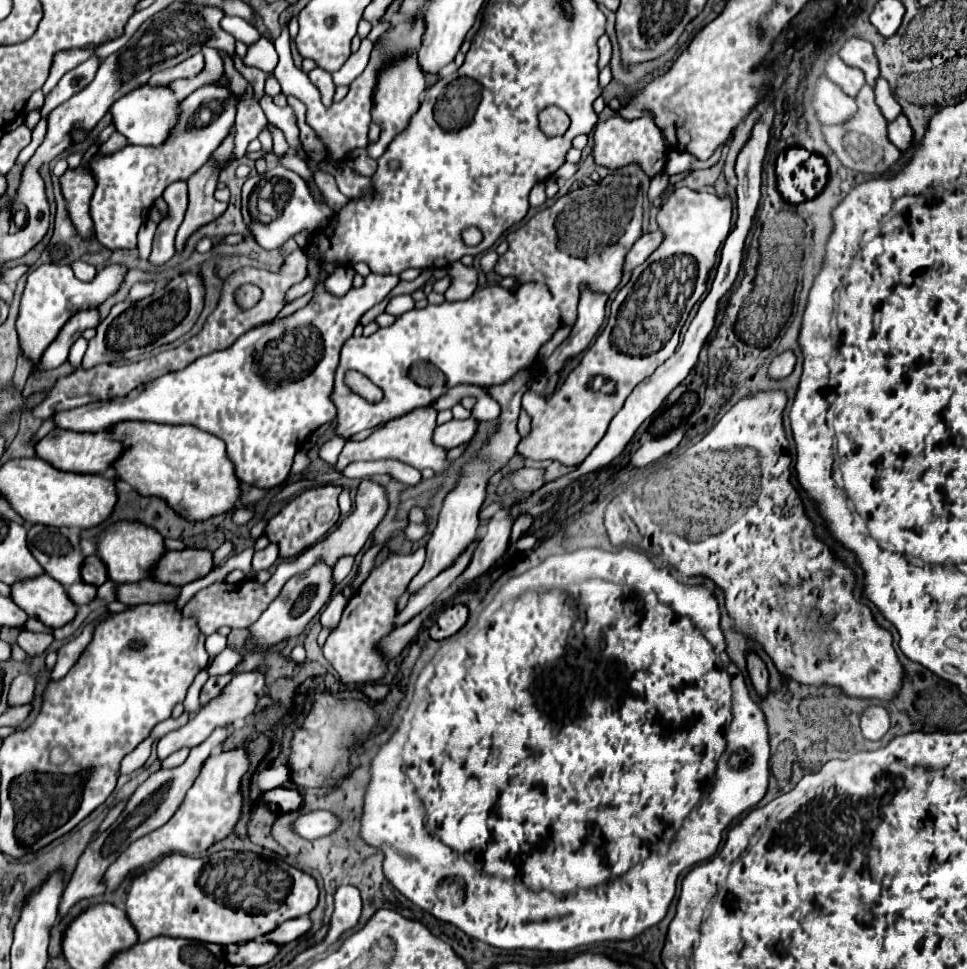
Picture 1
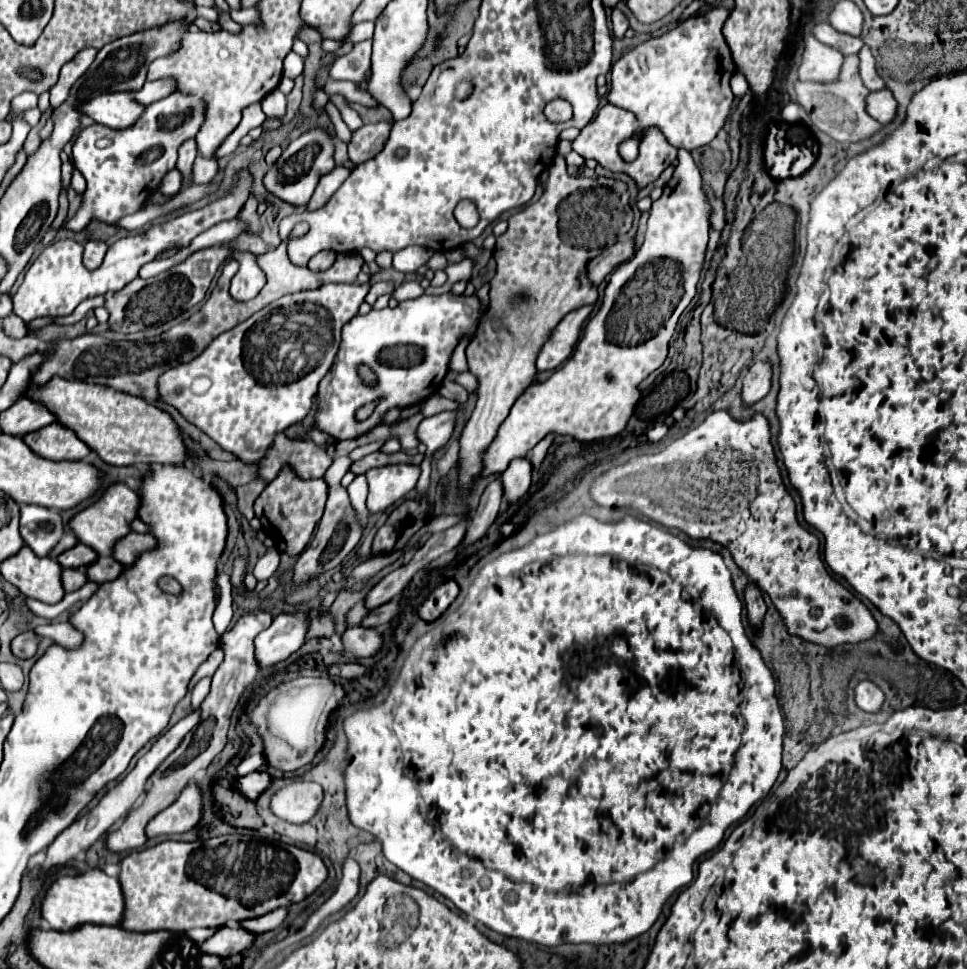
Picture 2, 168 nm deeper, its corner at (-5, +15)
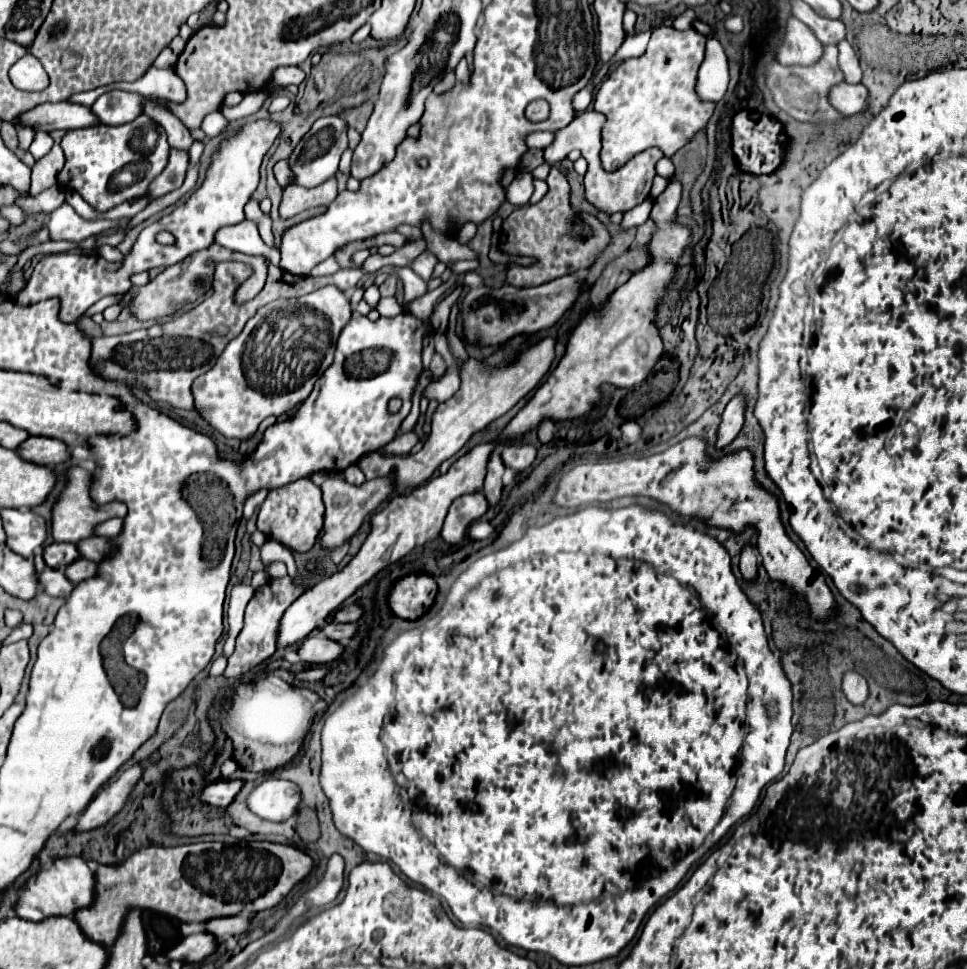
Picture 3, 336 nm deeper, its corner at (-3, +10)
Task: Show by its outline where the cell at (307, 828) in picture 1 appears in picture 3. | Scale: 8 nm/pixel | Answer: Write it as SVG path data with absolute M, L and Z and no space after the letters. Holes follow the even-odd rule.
M266 778L250 796L248 808L270 822L284 822L300 808L300 790L290 780Z

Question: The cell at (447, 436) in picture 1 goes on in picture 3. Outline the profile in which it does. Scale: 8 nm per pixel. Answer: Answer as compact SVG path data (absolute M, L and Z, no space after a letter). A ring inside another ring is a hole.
M408 432L408 434L394 438L386 446L382 446L378 452L382 452L382 454L408 454L418 442L420 442L420 436L416 432Z

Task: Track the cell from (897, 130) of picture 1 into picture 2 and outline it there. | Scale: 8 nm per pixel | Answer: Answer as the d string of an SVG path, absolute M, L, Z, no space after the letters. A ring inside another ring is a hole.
M880 89L880 91L872 91L866 97L866 111L880 123L890 123L896 115L896 101L894 97L890 97L888 89Z

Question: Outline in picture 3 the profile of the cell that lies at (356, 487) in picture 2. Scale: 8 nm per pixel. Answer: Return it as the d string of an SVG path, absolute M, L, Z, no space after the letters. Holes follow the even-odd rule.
M352 464L352 466L348 466L348 470L344 470L344 476L346 476L346 482L350 482L350 484L362 484L364 482L364 474L362 474L362 470L358 468L358 464Z

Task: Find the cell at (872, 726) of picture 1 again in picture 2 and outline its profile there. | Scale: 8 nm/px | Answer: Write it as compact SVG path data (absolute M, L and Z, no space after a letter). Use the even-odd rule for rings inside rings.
M860 681L854 689L856 693L856 705L862 709L862 711L868 711L868 713L874 713L882 707L884 703L884 693L872 683L872 681Z

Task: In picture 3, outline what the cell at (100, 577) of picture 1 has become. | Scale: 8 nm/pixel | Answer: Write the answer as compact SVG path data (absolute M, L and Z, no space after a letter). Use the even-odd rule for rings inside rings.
M54 542L52 546L44 548L44 562L54 570L64 568L64 566L76 562L78 558L80 558L80 552L78 552L76 544L58 544L58 542Z

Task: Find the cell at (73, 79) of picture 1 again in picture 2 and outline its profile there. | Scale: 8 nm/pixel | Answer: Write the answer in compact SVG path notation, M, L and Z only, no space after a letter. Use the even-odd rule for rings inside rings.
M50 107L46 113L41 115L39 123L35 127L32 127L30 133L28 134L28 137L24 143L24 151L26 151L26 157L30 157L32 153L36 153L36 149L38 149L41 142L39 137L40 127L46 124L47 118L49 115L51 115L51 113L52 108Z

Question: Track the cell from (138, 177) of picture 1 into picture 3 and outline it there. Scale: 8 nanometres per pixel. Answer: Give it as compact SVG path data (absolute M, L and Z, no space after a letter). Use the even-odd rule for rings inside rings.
M138 116L134 122L120 126L94 126L68 130L62 138L66 156L64 182L66 188L76 190L96 212L108 212L128 200L148 194L150 182L166 168L170 148L164 130L146 118Z

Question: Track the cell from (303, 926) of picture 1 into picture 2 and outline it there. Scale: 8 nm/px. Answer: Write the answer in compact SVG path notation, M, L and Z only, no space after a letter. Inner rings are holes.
M280 907L262 917L256 917L256 919L244 919L244 921L240 921L240 927L244 927L250 933L266 933L266 931L276 929L286 919L286 913L288 913L288 909Z

